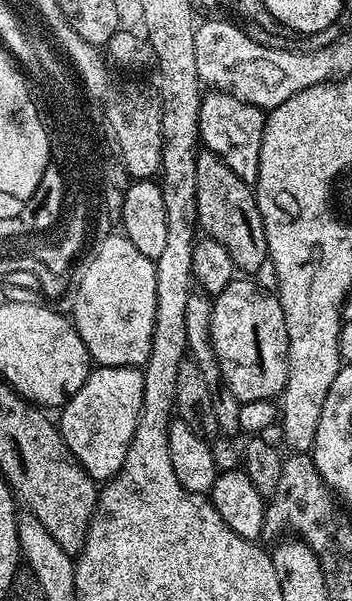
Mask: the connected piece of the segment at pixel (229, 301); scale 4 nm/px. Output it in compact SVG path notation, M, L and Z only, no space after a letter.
M236 277L228 285L228 289L224 289L219 295L213 296L214 308L211 313L211 325L210 325L210 339L211 344L215 349L215 355L218 358L219 369L222 371L222 383L226 385L231 393L238 398L241 404L248 401L264 401L269 399L271 401L277 400L281 396L282 390L286 388L286 382L288 381L288 369L290 368L290 362L288 361L288 333L286 332L286 318L282 312L282 306L278 300L277 294L265 291L262 287L257 287L254 283L249 283L249 278Z

